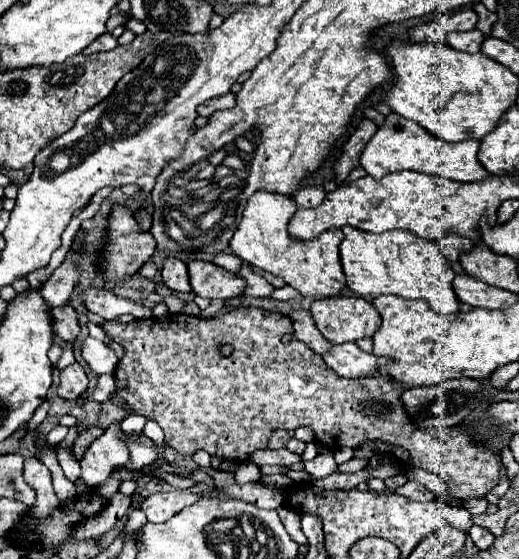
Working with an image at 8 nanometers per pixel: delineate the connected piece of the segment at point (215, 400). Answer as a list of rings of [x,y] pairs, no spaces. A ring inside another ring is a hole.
[[[239,307],[221,313],[215,319],[167,313],[165,317],[133,323],[105,321],[99,327],[103,327],[103,331],[113,341],[123,345],[125,355],[115,367],[115,395],[109,401],[101,403],[99,421],[93,427],[81,431],[71,447],[77,461],[83,459],[89,445],[97,437],[101,437],[111,423],[121,423],[127,415],[135,413],[157,421],[165,433],[165,443],[181,457],[193,455],[195,451],[203,449],[211,457],[245,463],[251,453],[267,449],[269,437],[275,429],[295,431],[297,427],[305,425],[313,429],[315,441],[331,451],[337,451],[341,447],[355,449],[357,445],[371,441],[383,441],[401,447],[409,451],[411,467],[435,473],[447,485],[449,495],[459,501],[485,497],[499,483],[499,453],[475,441],[473,435],[465,433],[459,425],[437,429],[415,427],[413,421],[409,421],[409,413],[405,413],[405,405],[401,405],[401,393],[405,391],[401,383],[393,383],[393,379],[387,375],[357,379],[337,377],[337,373],[333,373],[333,369],[323,363],[321,355],[313,353],[303,341],[293,339],[289,343],[283,343],[283,335],[293,333],[293,323],[283,313],[271,311],[267,315],[259,307]],[[223,345],[233,347],[233,353],[229,357],[221,355]]]

